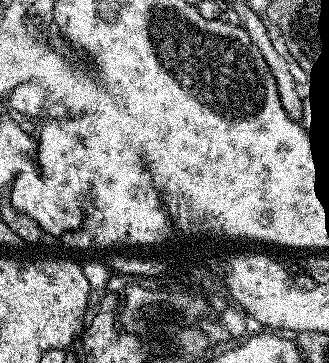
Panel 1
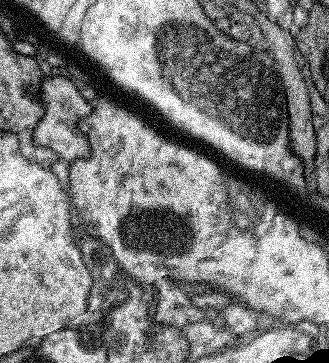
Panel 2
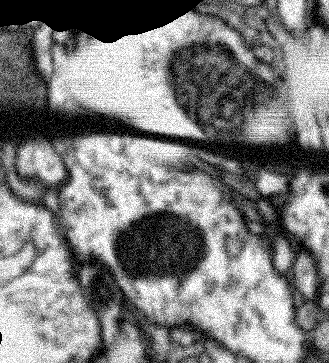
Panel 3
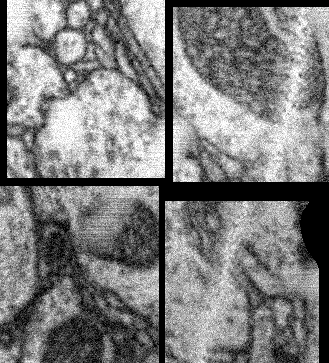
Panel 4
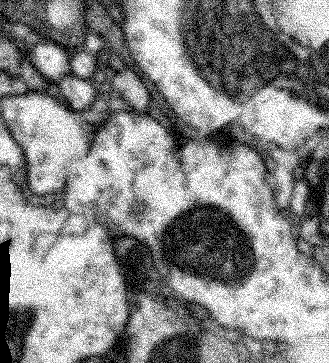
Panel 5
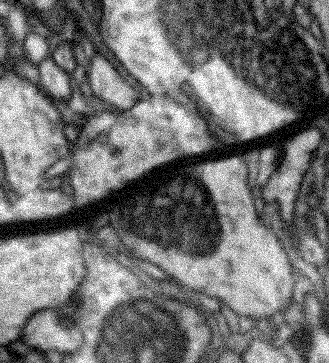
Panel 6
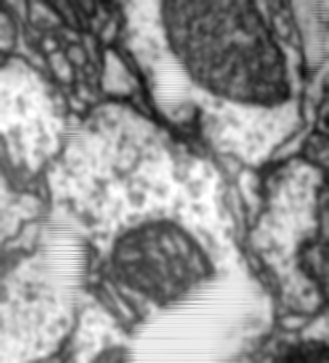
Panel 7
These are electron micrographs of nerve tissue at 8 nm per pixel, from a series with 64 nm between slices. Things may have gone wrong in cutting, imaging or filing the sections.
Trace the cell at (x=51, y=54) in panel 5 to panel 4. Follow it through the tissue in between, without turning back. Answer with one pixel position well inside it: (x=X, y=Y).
(x=47, y=14)

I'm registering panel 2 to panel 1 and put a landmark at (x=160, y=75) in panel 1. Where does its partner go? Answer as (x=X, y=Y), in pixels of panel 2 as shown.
(x=176, y=98)

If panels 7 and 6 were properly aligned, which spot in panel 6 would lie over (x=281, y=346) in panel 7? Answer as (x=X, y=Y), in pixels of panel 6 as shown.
(x=298, y=304)

